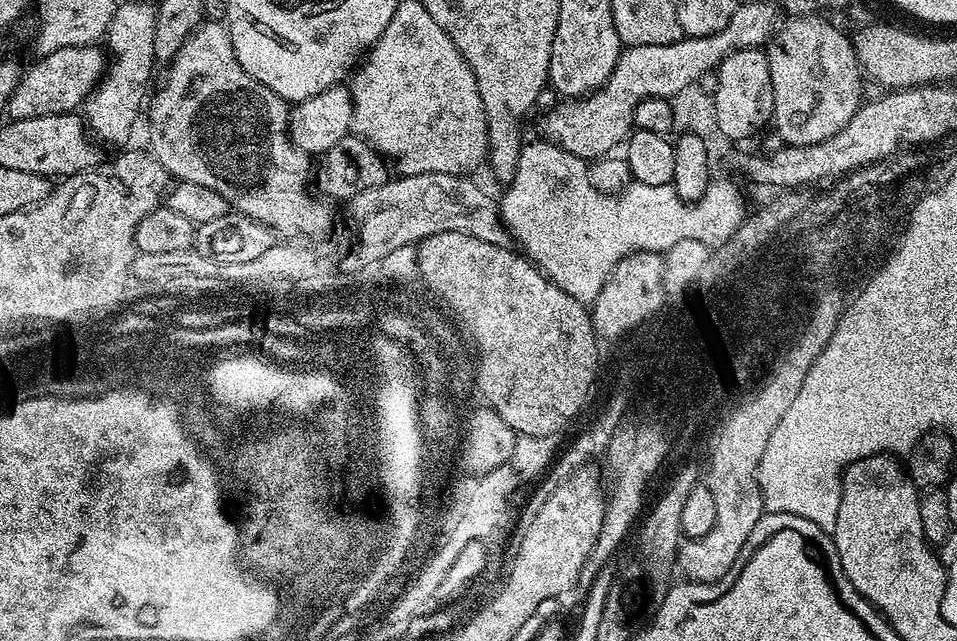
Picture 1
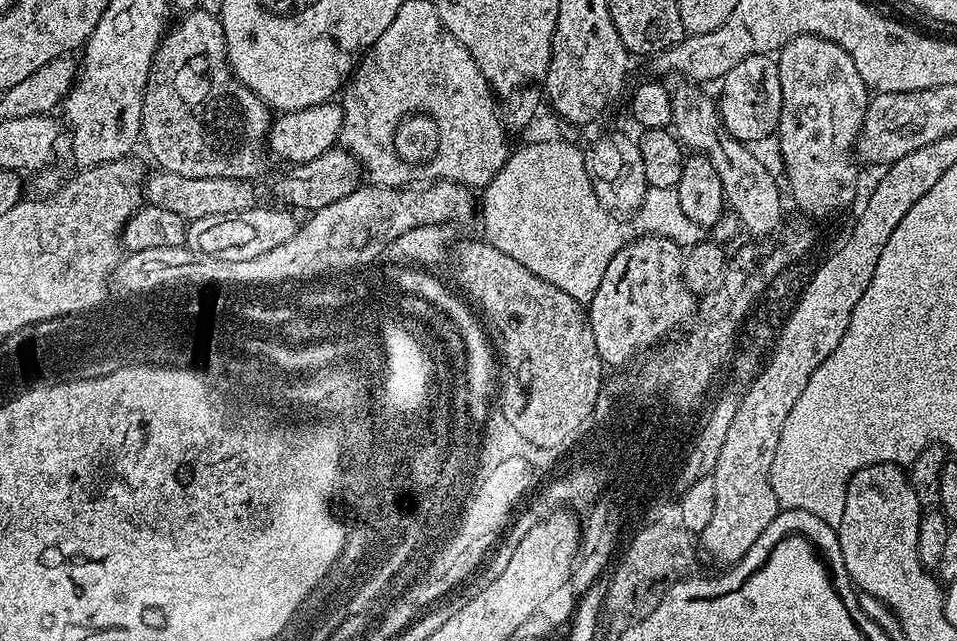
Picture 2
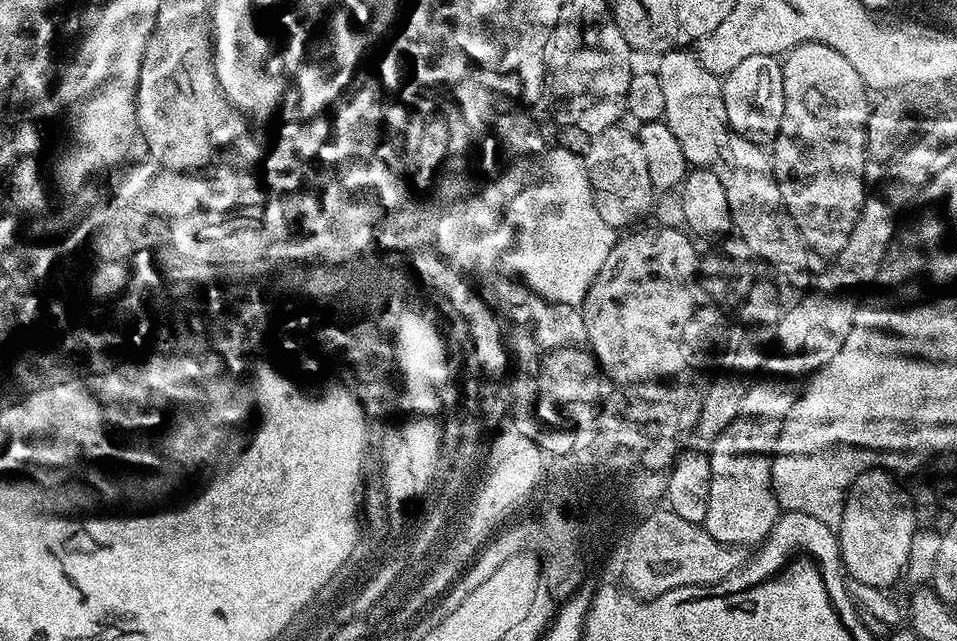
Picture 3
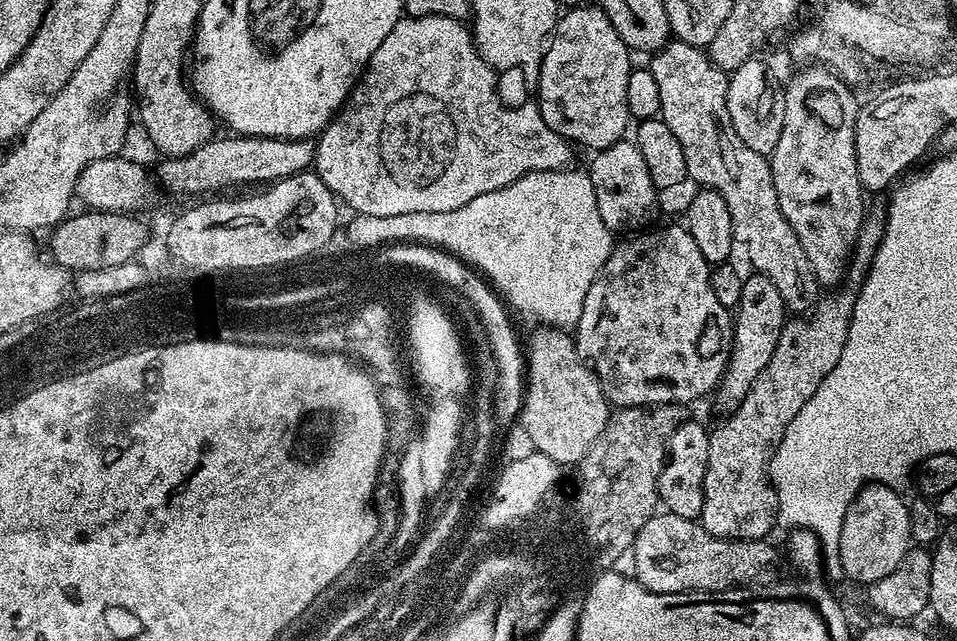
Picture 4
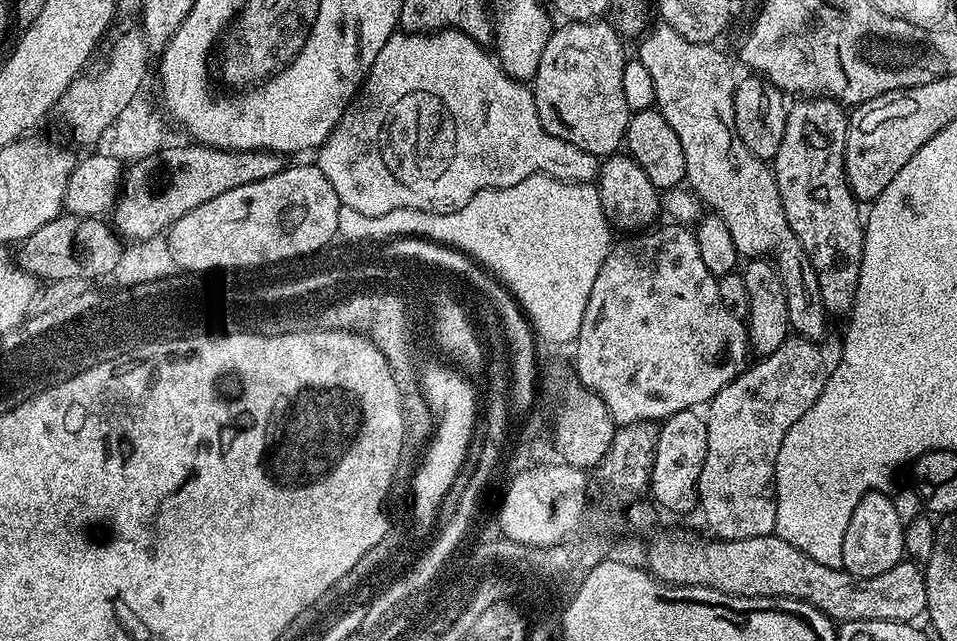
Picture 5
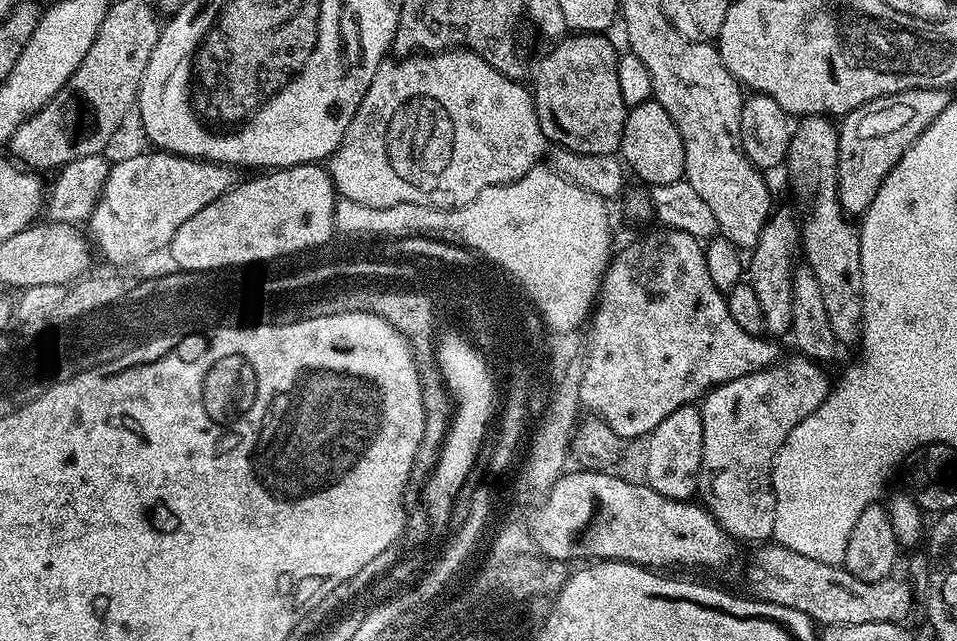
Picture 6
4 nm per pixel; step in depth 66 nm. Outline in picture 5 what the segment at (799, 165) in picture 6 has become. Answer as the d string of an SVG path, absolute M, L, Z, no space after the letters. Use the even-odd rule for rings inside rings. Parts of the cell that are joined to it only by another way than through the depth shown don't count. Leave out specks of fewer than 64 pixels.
M800 98L797 104L787 109L786 130L782 134L782 146L774 161L774 173L781 195L782 206L790 230L802 244L810 264L818 274L818 286L822 290L822 302L829 317L847 317L854 306L858 290L858 278L864 257L864 225L862 208L850 190L844 173L844 151L849 113L845 105L831 98Z

